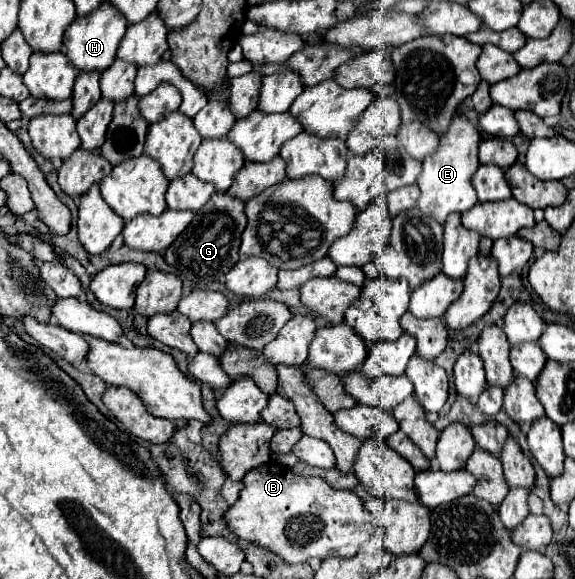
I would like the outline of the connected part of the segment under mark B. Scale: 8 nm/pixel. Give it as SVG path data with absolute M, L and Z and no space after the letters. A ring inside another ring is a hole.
M267 463L243 477L243 491L235 505L223 515L229 531L277 553L289 563L309 563L311 559L353 557L375 529L375 517L351 491L335 491L319 477L299 477L289 467Z

